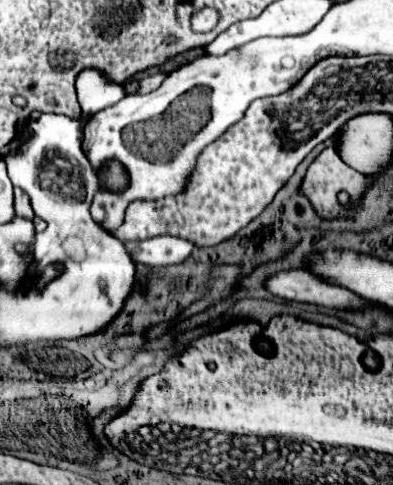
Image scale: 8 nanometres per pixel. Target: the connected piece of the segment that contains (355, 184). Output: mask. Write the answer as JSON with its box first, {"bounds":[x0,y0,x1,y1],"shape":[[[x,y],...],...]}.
{"bounds":[300,149,368,217],"shape":[[[324,149],[324,151],[318,155],[318,159],[310,165],[310,169],[308,169],[308,173],[306,173],[306,181],[304,181],[302,187],[300,187],[300,193],[306,195],[306,197],[312,201],[314,209],[318,211],[318,215],[322,215],[322,217],[342,217],[342,215],[348,215],[350,207],[342,207],[342,205],[338,203],[338,199],[336,199],[336,193],[348,191],[348,193],[350,193],[350,205],[356,205],[358,199],[362,197],[362,193],[366,191],[366,185],[368,185],[368,181],[366,181],[366,177],[364,177],[362,173],[350,169],[350,167],[340,159],[340,155],[338,155],[336,151]]]}

